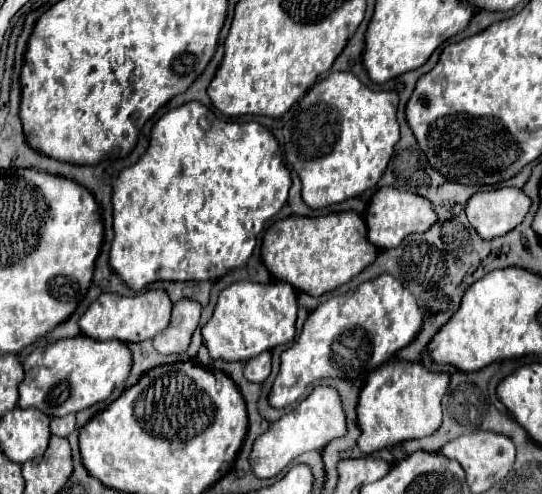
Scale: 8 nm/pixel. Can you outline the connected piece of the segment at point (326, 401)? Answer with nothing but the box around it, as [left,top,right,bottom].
[249,386,347,478]

